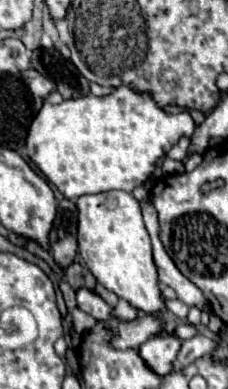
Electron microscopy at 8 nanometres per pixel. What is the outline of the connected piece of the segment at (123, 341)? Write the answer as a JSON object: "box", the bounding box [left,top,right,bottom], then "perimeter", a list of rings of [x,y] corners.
{"box":[106,314,162,350],"perimeter":[[[144,314],[138,316],[132,322],[116,322],[116,320],[108,320],[106,326],[110,326],[116,336],[112,338],[112,346],[126,350],[126,348],[140,348],[148,338],[152,338],[154,334],[162,332],[162,318],[156,314]]]}

